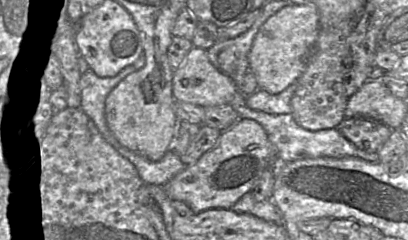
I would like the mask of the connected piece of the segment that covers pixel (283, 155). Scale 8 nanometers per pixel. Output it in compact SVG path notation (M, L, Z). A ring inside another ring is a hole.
M239 91L236 92L229 103L239 114L240 118L250 118L258 122L266 131L271 143L277 150L277 157L281 161L290 162L307 158L343 158L347 156L359 157L369 162L378 162L378 153L368 153L357 148L341 133L338 128L311 131L300 126L291 114L270 114L264 111L249 108L245 103L245 96Z

